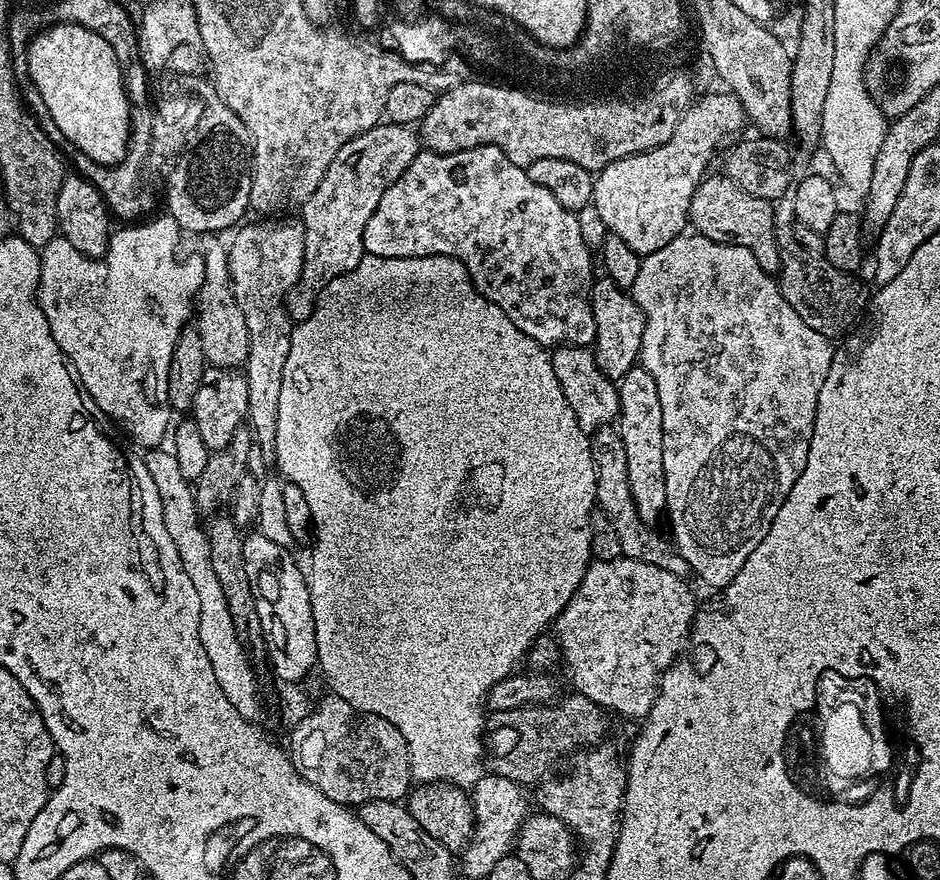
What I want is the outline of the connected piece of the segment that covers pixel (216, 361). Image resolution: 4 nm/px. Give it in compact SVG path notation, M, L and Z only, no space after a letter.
M212 238L204 248L204 281L194 301L194 327L202 340L202 350L209 365L218 368L239 369L247 362L250 350L250 337L246 321L238 308L232 289L230 270L228 269L228 249L220 245L219 239Z

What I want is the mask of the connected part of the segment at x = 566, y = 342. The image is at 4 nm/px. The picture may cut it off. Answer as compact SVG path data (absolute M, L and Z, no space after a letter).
M478 146L470 150L462 150L454 154L442 154L441 152L430 152L421 150L416 155L414 162L410 162L410 166L391 184L386 190L386 194L382 194L382 198L378 202L378 210L374 210L374 214L370 214L370 222L366 222L366 230L364 231L364 251L369 256L381 256L382 258L410 258L411 256L453 256L455 260L460 260L466 266L466 270L472 275L472 283L481 289L494 306L498 306L502 310L502 314L506 314L506 318L510 318L510 322L514 322L514 326L518 326L518 330L522 330L522 334L526 334L530 338L534 338L534 342L545 346L588 346L596 339L596 327L594 326L594 314L592 313L592 285L594 283L594 275L592 276L592 256L594 260L593 249L586 246L586 242L582 240L581 227L578 226L577 213L566 210L566 206L561 206L554 199L554 194L550 194L550 190L546 190L546 186L538 186L538 182L532 181L528 177L527 171L521 165L510 162L510 158L506 158L506 154L502 154L502 150L498 150L498 146Z

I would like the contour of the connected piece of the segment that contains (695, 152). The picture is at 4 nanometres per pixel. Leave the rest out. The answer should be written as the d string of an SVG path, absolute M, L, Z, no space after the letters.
M712 90L693 99L682 114L678 126L674 126L674 134L670 134L665 144L651 148L648 152L627 156L618 162L610 162L610 166L600 169L592 182L591 204L598 208L599 217L605 223L607 231L622 238L622 242L626 242L626 246L630 246L630 250L634 250L642 258L654 254L654 250L662 250L666 242L674 242L674 238L681 236L689 227L690 202L694 198L694 190L706 175L704 167L711 162L716 147L723 140L731 141L743 133L740 131L744 124L746 128L744 107L736 101L736 97L724 90Z

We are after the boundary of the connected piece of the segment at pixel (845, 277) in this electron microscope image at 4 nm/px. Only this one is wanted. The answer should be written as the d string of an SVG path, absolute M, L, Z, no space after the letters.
M789 190L774 202L774 226L780 262L778 273L780 292L811 329L818 329L823 336L837 338L836 336L844 333L857 320L864 308L867 309L870 291L868 292L855 273L840 271L836 266L830 265L823 256L806 250L795 238L793 228L795 219L794 191Z

